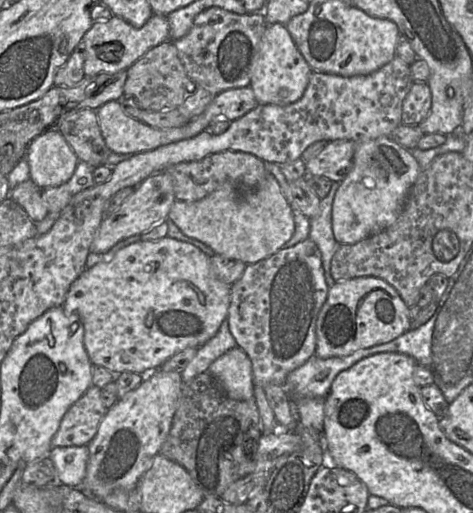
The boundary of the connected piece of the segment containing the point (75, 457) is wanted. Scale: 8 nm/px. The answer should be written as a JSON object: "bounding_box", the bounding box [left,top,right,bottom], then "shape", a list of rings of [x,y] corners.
{"bounding_box":[48,446,89,488],"shape":[[[88,446],[53,447],[48,453],[52,460],[59,483],[78,488],[86,477],[89,459]]]}

